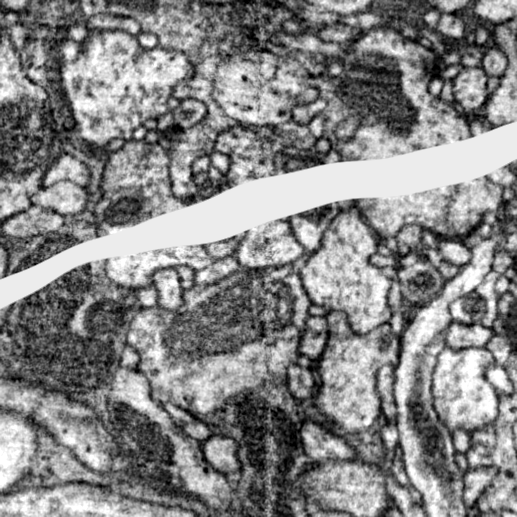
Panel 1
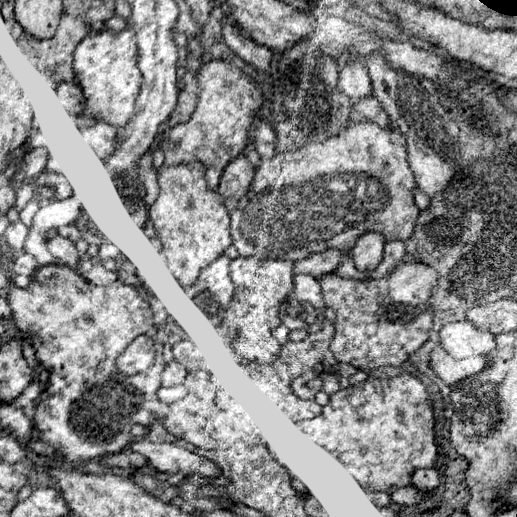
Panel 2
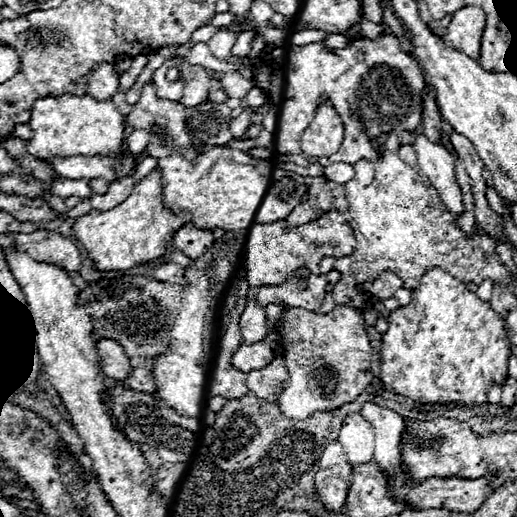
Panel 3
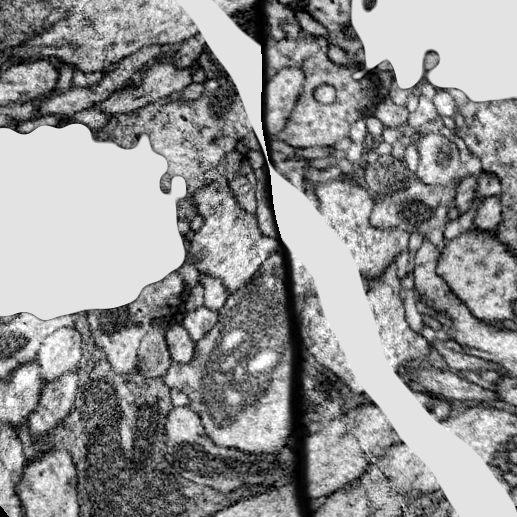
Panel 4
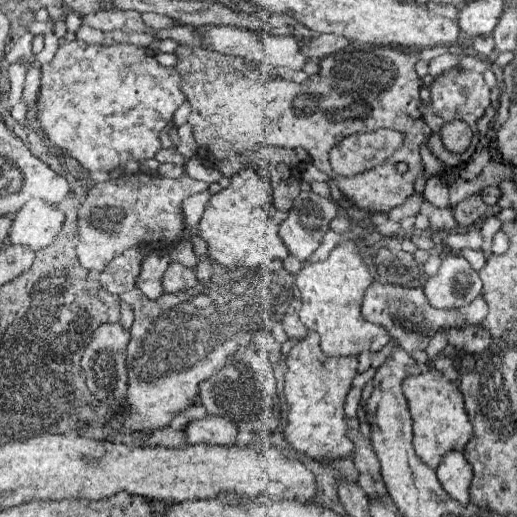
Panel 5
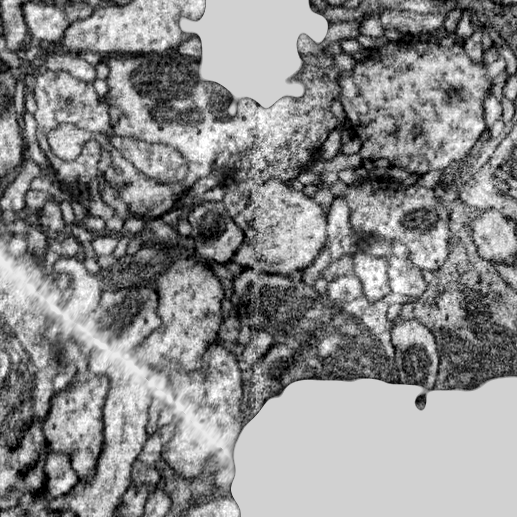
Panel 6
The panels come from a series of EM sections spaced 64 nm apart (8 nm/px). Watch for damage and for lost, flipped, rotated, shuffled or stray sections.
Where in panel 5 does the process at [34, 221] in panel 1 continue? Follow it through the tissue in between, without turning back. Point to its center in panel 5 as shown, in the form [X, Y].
[14, 261]

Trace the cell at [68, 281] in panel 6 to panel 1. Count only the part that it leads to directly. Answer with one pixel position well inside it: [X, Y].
[470, 310]

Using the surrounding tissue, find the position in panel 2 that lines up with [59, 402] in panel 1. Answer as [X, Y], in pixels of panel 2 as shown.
[500, 161]

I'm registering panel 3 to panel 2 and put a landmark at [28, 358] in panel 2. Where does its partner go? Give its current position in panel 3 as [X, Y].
[316, 22]

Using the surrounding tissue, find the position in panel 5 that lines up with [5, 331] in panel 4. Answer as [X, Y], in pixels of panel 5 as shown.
[11, 168]

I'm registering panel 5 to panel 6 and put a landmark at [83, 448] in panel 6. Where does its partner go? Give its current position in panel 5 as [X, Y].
[428, 452]

